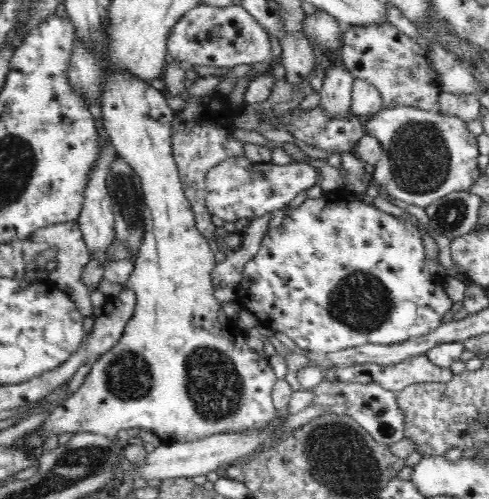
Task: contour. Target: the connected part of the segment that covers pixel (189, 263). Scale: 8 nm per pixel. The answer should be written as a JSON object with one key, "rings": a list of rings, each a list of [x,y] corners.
{"rings":[[[116,67],[113,71],[110,69],[105,72],[101,78],[101,89],[99,90],[99,105],[102,113],[103,126],[109,136],[109,140],[117,150],[118,156],[135,172],[140,179],[142,192],[145,198],[146,210],[144,213],[144,241],[140,248],[139,258],[134,265],[134,270],[130,274],[125,288],[134,293],[136,297],[136,308],[134,316],[130,318],[130,322],[126,324],[126,328],[122,331],[122,336],[118,342],[108,351],[102,354],[100,358],[92,365],[90,373],[86,376],[84,384],[82,384],[76,392],[69,394],[60,404],[57,404],[50,412],[47,413],[42,424],[39,424],[32,432],[24,433],[21,438],[21,448],[38,452],[44,446],[44,442],[48,440],[48,436],[62,436],[62,434],[78,434],[78,432],[92,432],[94,434],[103,434],[110,440],[117,440],[116,432],[128,428],[140,428],[148,430],[155,434],[161,442],[166,444],[188,443],[197,440],[204,440],[209,436],[220,434],[242,434],[242,432],[264,432],[273,418],[278,415],[272,402],[272,390],[277,382],[277,377],[270,366],[270,361],[263,361],[258,352],[252,351],[252,348],[246,343],[246,335],[232,336],[230,329],[234,326],[234,322],[229,320],[224,313],[223,304],[216,297],[216,288],[214,287],[214,272],[218,265],[215,253],[210,249],[209,240],[206,239],[195,225],[195,216],[192,205],[187,199],[183,191],[182,181],[179,177],[176,161],[174,160],[174,151],[171,139],[171,122],[175,111],[170,108],[162,95],[162,90],[152,87],[148,81],[132,75],[130,71],[122,71]]]}

